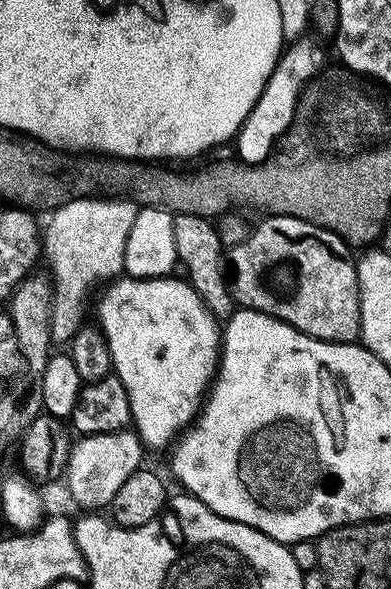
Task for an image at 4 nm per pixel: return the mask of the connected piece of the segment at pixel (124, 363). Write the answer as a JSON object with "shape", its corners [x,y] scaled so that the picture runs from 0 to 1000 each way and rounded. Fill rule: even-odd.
{"shape":[[[297,475],[276,489],[286,491],[266,501],[263,520],[253,525],[263,543],[258,564],[284,593],[292,632],[315,647],[335,679],[343,733],[379,764],[435,764],[450,754],[460,737],[512,706],[514,683],[532,672],[565,620],[563,547],[491,482],[448,475]]]}

